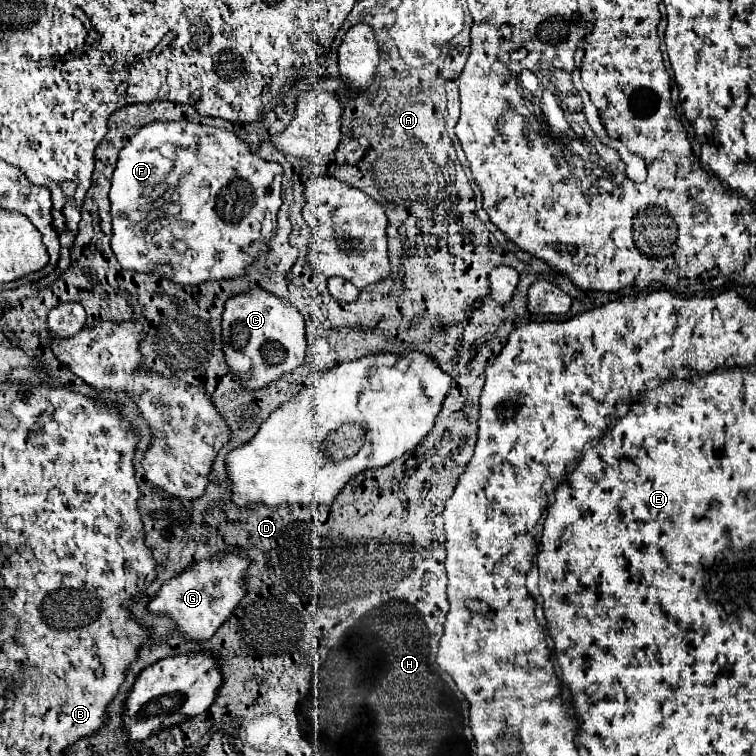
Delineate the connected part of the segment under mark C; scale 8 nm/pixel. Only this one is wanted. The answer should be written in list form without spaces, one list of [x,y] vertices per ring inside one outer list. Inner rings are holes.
[[[263,288],[235,294],[225,302],[223,352],[231,372],[239,376],[243,388],[263,388],[301,366],[305,362],[305,346],[303,316],[291,302],[285,302]]]

